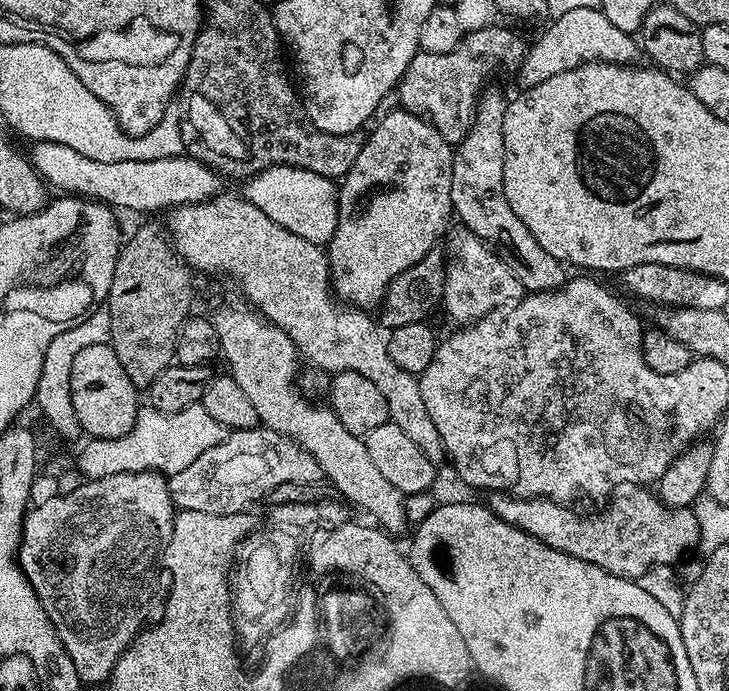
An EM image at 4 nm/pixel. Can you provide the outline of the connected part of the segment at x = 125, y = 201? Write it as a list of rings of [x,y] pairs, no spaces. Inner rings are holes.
[[[37,140],[31,147],[30,163],[40,173],[41,180],[53,189],[57,188],[57,193],[75,194],[86,200],[98,200],[116,210],[125,208],[128,212],[152,212],[162,209],[165,211],[184,204],[200,204],[204,200],[212,199],[221,189],[219,175],[187,154],[164,159],[98,162],[98,158],[86,158],[86,154],[78,154],[78,150],[70,150],[70,146],[62,146],[60,142]]]

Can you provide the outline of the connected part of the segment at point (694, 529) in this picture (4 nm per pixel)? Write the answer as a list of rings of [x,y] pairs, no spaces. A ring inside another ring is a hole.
[[[636,486],[623,494],[616,494],[607,501],[608,508],[601,510],[597,516],[579,516],[575,507],[559,504],[556,500],[524,500],[521,496],[507,496],[505,492],[493,492],[490,496],[490,507],[502,522],[510,522],[518,530],[546,542],[546,546],[554,546],[554,550],[562,550],[562,554],[570,554],[574,558],[582,558],[582,562],[590,562],[590,566],[602,566],[606,574],[621,576],[627,580],[639,581],[646,570],[655,564],[675,565],[693,547],[700,542],[698,518],[692,508],[672,508],[660,501],[655,491],[647,492],[644,486]]]

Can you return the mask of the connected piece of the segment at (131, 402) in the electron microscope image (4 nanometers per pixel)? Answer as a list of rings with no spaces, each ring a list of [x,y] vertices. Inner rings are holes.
[[[111,343],[87,346],[75,355],[70,367],[70,390],[74,414],[78,414],[80,430],[85,437],[94,440],[122,438],[134,426],[138,390],[134,382],[130,382],[126,370],[122,370],[122,362],[118,362],[118,354],[114,354]]]

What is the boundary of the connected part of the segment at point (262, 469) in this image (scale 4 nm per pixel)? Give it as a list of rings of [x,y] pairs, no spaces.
[[[263,426],[255,428],[237,428],[229,431],[227,438],[218,446],[210,446],[178,474],[167,477],[172,502],[180,510],[198,510],[202,514],[238,514],[251,509],[255,500],[263,501],[275,488],[286,482],[299,484],[319,484],[322,473],[316,459],[306,450],[302,450],[287,436],[278,434]]]

